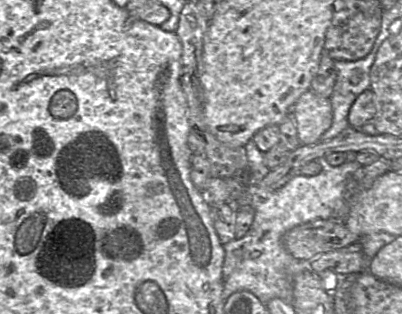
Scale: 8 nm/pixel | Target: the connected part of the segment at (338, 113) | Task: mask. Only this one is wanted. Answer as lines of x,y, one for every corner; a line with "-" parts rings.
376,54
356,61
335,61
337,79
331,96
333,120
320,142
326,142
349,127
348,116
357,97
370,88
370,71

